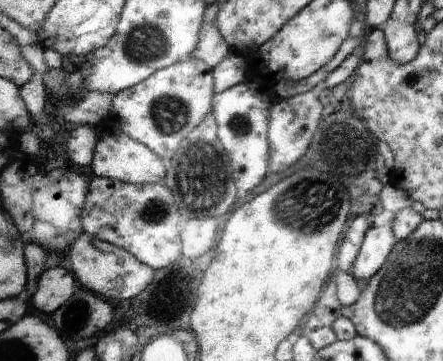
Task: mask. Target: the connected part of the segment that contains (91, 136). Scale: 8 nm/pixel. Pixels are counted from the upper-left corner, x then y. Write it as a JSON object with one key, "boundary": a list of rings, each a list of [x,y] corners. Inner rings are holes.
{"boundary":[[[80,127],[76,131],[76,135],[72,135],[68,139],[68,143],[70,143],[70,159],[76,165],[86,167],[84,175],[88,175],[92,171],[92,165],[94,165],[94,159],[96,159],[98,141],[100,141],[100,135],[96,133],[94,127]]]}

